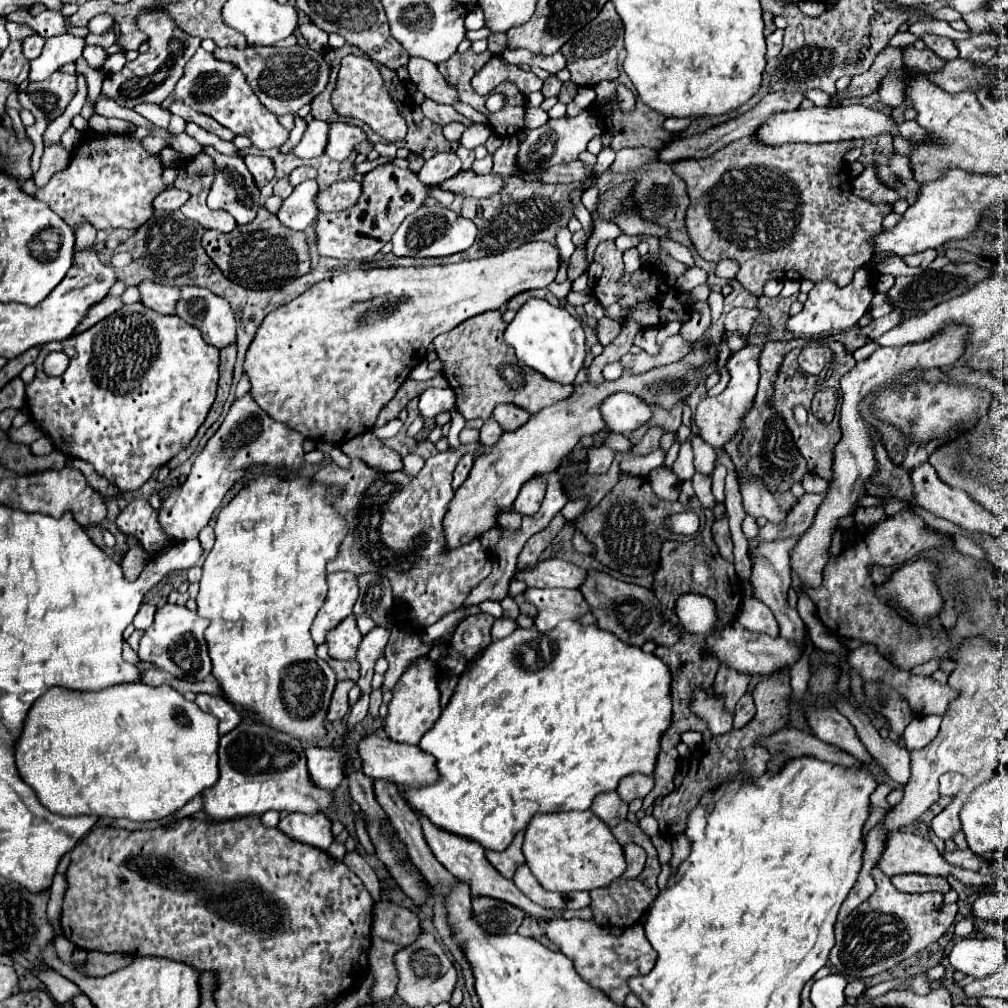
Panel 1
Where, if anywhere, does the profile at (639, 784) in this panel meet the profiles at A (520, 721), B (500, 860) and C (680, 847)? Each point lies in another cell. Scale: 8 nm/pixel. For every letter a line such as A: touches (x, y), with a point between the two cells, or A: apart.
A: touches (632, 773)
B: apart
C: apart

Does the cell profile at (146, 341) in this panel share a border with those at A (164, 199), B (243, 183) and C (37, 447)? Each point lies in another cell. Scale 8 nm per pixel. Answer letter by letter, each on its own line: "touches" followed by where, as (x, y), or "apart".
A: apart
B: apart
C: touches (51, 441)

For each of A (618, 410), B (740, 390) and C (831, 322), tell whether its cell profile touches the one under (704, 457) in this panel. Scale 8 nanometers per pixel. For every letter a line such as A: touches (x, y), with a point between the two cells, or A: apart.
A: apart
B: touches (706, 442)
C: apart

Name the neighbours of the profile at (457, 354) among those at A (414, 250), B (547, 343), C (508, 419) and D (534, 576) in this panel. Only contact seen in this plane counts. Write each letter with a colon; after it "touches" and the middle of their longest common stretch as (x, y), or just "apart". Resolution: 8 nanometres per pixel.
A: apart
B: touches (529, 365)
C: touches (511, 403)
D: apart

